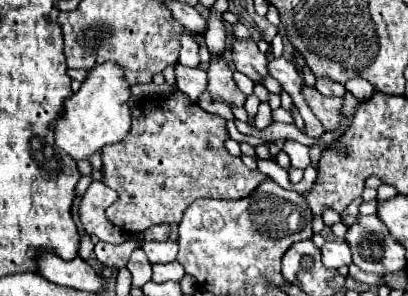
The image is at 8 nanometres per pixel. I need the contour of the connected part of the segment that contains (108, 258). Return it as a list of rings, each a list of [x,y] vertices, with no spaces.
[[[136,235],[131,236],[123,245],[111,245],[111,243],[103,243],[99,241],[95,245],[95,257],[101,265],[105,267],[115,267],[121,269],[126,266],[131,253],[139,247],[139,239]]]

